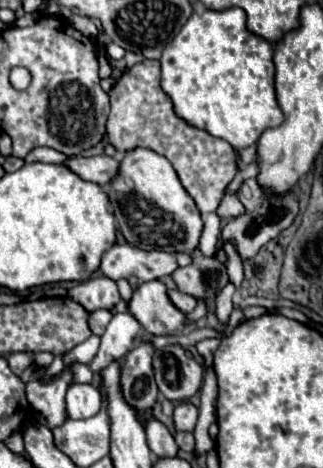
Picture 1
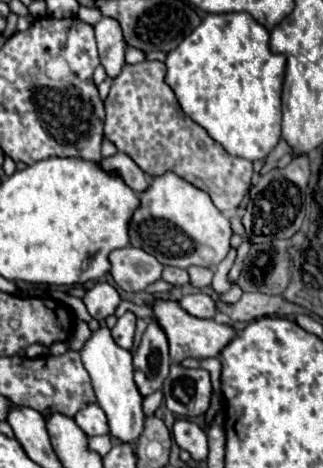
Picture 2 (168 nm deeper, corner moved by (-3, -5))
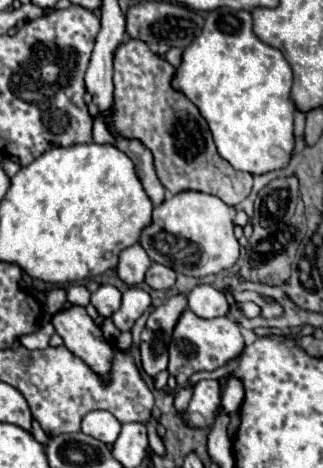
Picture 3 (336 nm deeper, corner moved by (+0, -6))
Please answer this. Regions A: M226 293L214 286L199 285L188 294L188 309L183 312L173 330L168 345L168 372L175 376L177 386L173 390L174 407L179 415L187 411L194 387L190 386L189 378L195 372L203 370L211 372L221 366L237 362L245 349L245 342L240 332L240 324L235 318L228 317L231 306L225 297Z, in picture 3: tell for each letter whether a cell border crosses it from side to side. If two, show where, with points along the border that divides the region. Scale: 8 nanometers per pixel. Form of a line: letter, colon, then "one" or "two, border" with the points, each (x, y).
A: two, border (188, 309), (200, 317), (209, 318), (222, 315), (227, 317)

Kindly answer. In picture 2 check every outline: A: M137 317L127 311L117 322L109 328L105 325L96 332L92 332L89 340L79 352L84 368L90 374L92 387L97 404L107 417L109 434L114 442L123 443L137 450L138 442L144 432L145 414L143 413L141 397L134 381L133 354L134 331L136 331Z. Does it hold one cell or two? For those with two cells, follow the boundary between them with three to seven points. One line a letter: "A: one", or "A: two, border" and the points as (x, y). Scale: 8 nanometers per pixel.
A: two, border (111, 328), (111, 338), (123, 348), (130, 350)

